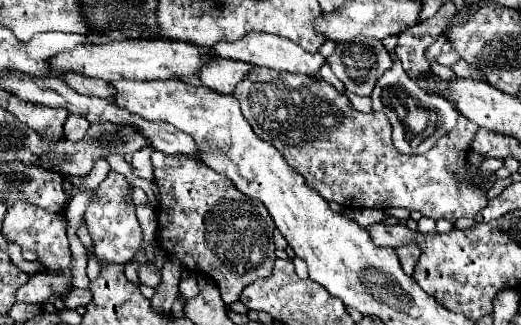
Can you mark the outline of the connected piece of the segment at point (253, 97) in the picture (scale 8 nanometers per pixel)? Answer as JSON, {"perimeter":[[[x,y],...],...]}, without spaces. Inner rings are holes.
{"perimeter":[[[253,67],[253,71],[249,71],[249,75],[235,87],[233,95],[237,97],[237,101],[241,103],[241,111],[243,111],[243,117],[249,121],[249,125],[253,127],[255,135],[263,141],[275,141],[277,139],[277,145],[273,145],[283,157],[285,161],[305,177],[305,181],[309,183],[309,187],[313,187],[317,193],[321,193],[321,197],[325,197],[327,201],[335,201],[343,207],[349,207],[349,209],[361,209],[361,207],[369,207],[369,209],[389,209],[389,207],[403,207],[403,209],[409,209],[409,211],[419,211],[421,215],[425,217],[431,217],[431,219],[449,219],[449,221],[455,221],[459,217],[473,217],[477,215],[477,211],[481,211],[481,207],[485,207],[485,203],[489,203],[487,199],[487,191],[481,187],[481,183],[475,183],[473,177],[467,173],[467,153],[469,153],[469,147],[471,147],[471,141],[477,133],[477,125],[475,123],[469,123],[469,119],[465,119],[463,115],[459,115],[459,123],[457,127],[449,133],[449,135],[443,135],[433,149],[429,149],[427,153],[421,153],[421,155],[405,155],[405,153],[399,153],[395,147],[393,147],[393,141],[391,141],[391,125],[389,121],[385,119],[385,115],[377,113],[377,111],[371,111],[371,113],[359,113],[351,107],[349,99],[345,93],[339,93],[333,85],[329,85],[327,81],[321,81],[321,79],[313,79],[309,75],[301,75],[301,73],[285,73],[285,71],[273,71],[273,69],[265,69],[265,67]]]}

